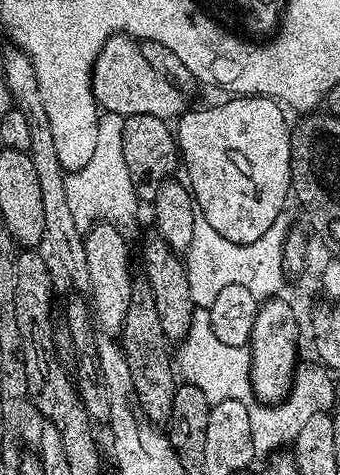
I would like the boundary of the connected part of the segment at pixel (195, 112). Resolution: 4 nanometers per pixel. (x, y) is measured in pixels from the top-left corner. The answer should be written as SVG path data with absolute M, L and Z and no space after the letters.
M236 95L233 98L233 101L224 101L209 109L189 108L179 118L180 126L175 126L174 136L182 158L182 169L188 172L186 181L199 216L204 217L222 239L235 245L249 245L270 231L272 224L285 212L284 204L288 199L290 201L292 134L290 121L288 125L284 118L285 110L272 98L255 95Z

